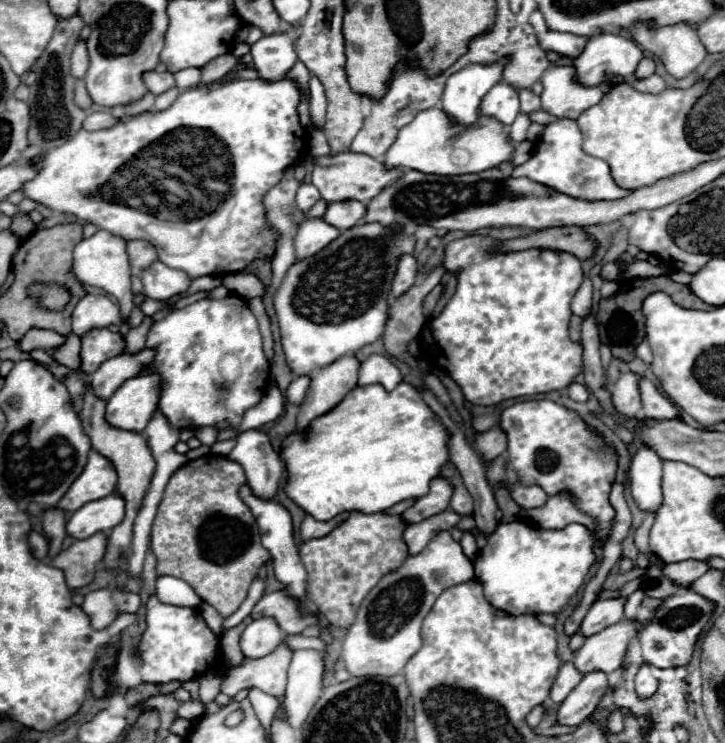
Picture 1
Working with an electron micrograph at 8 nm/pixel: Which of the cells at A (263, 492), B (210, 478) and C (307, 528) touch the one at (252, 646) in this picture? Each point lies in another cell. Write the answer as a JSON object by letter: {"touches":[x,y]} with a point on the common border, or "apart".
{"A":"apart","B":"apart","C":"apart"}

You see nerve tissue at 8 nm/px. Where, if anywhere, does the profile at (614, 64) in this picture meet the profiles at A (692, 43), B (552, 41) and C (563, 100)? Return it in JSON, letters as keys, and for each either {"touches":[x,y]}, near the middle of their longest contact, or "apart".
{"A":{"touches":[636,42]},"B":{"touches":[583,48]},"C":{"touches":[583,83]}}

